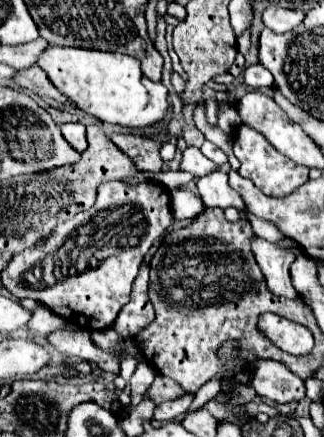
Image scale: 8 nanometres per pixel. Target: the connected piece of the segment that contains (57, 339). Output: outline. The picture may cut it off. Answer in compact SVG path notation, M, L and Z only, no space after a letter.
M68 323L66 329L52 331L50 335L46 335L46 341L64 357L86 359L86 361L96 363L100 369L110 371L110 373L120 371L120 357L96 347L92 341L92 333L80 329L72 323Z

